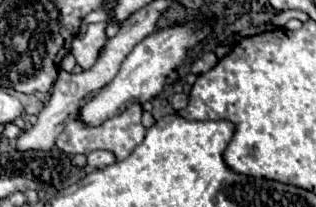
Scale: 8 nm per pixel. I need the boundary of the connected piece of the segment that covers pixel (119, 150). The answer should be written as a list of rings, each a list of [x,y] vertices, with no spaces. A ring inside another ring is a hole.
[[[131,104],[127,110],[123,110],[121,114],[117,114],[115,118],[109,118],[105,120],[103,124],[99,126],[87,126],[81,118],[73,118],[71,124],[65,126],[65,130],[61,132],[61,136],[57,136],[55,144],[69,156],[75,156],[75,154],[89,154],[93,150],[109,150],[111,154],[115,154],[117,160],[125,160],[133,148],[137,144],[141,144],[141,140],[145,138],[145,128],[141,124],[141,114],[143,114],[143,108],[141,104]]]

